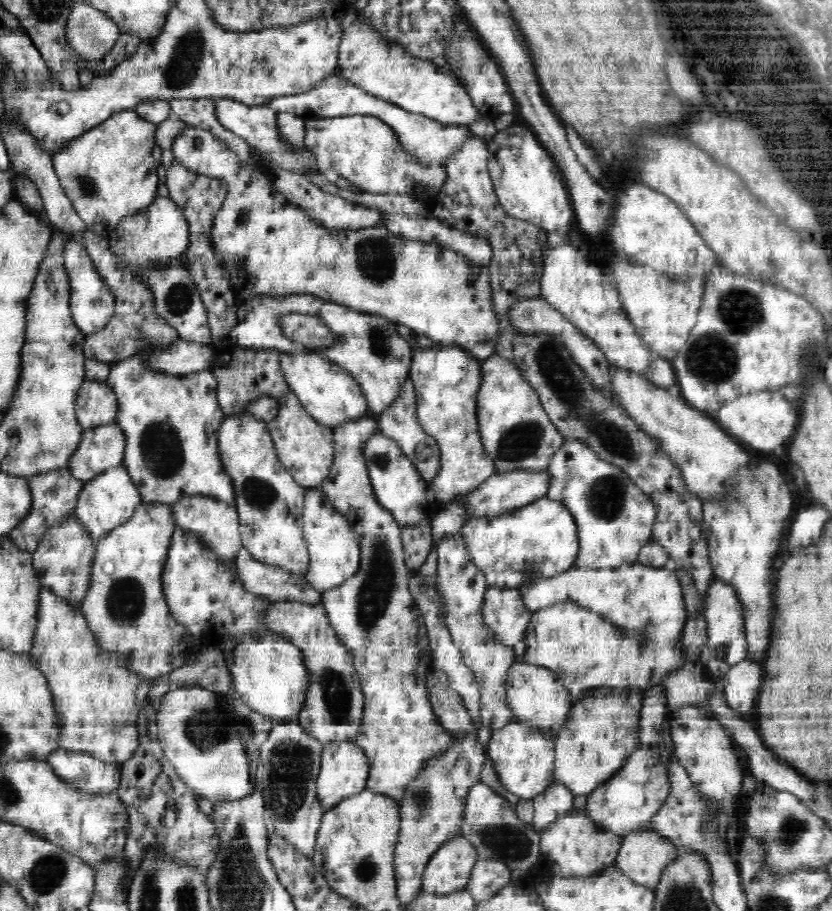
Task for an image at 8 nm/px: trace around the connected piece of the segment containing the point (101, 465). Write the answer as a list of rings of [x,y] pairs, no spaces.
[[[118,424],[100,425],[86,429],[81,436],[81,442],[77,446],[76,452],[69,458],[68,467],[72,476],[76,479],[82,479],[84,483],[90,479],[104,474],[105,470],[114,468],[123,462],[126,450],[126,440],[124,432],[121,431]]]

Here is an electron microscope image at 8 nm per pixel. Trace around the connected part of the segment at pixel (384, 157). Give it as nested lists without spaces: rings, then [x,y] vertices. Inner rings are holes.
[[[348,115],[334,118],[306,118],[304,147],[315,153],[314,168],[331,176],[341,176],[362,192],[412,194],[416,186],[440,190],[446,180],[444,165],[424,165],[403,148],[391,125],[380,117]]]

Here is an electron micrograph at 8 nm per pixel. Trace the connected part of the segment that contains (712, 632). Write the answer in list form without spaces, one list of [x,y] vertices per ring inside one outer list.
[[[718,578],[709,582],[703,604],[706,624],[705,631],[707,632],[703,661],[706,673],[710,675],[712,682],[716,684],[718,680],[724,678],[724,674],[728,674],[730,667],[734,667],[735,664],[747,658],[744,611],[734,587]]]

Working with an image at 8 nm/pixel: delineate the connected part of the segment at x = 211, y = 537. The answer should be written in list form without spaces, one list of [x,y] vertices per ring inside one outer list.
[[[189,495],[178,503],[172,503],[171,509],[178,527],[198,536],[205,547],[208,547],[223,563],[229,565],[229,570],[236,571],[234,565],[238,550],[242,547],[242,533],[239,531],[240,521],[235,506],[204,496]]]

